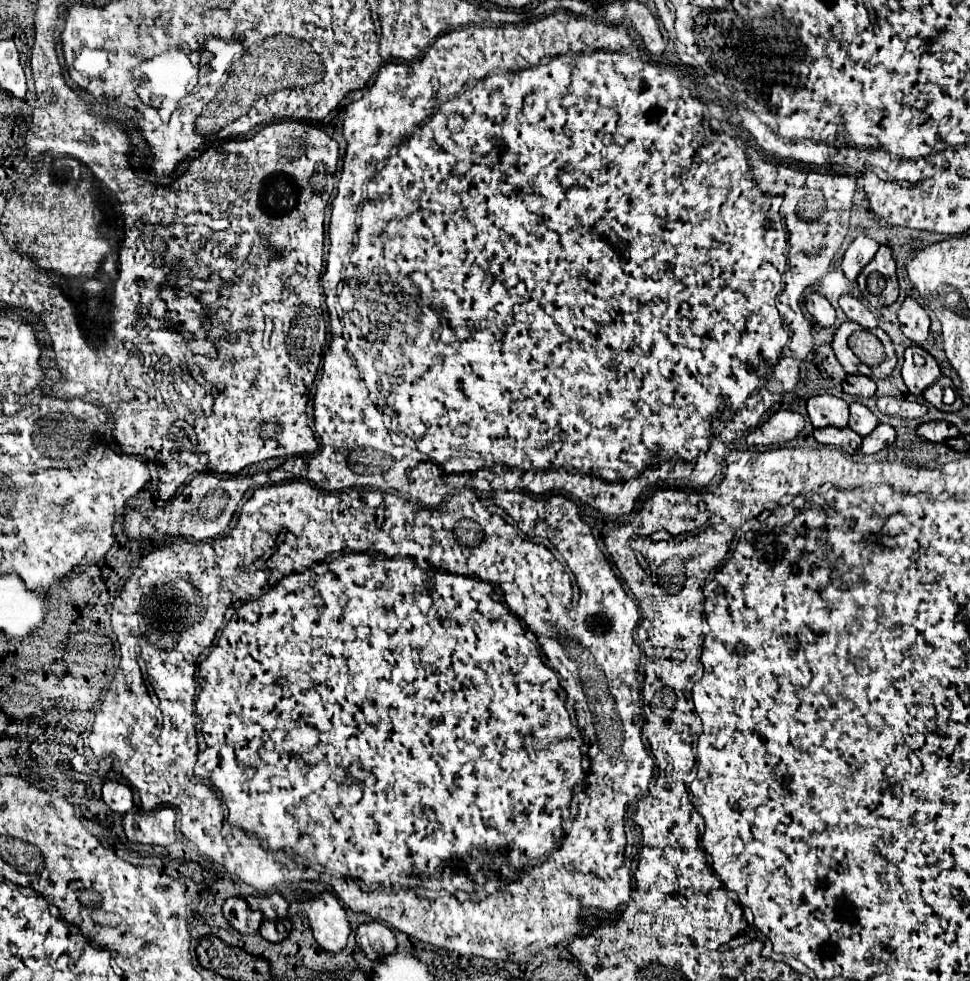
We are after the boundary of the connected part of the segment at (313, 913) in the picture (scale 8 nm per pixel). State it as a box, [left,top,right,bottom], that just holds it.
[289,893,351,955]

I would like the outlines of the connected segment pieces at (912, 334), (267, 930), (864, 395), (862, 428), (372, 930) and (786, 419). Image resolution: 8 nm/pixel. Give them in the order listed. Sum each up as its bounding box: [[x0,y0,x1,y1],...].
[[899,297,929,345],[259,921,289,943],[843,375,875,399],[849,401,879,437],[355,921,397,963],[747,411,805,445]]

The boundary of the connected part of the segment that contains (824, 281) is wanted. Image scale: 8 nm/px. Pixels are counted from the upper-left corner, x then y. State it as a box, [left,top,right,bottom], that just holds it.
[803,229,863,311]

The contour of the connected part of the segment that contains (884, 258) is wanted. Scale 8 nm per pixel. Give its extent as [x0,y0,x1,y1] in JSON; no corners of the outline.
[865,245,895,279]

